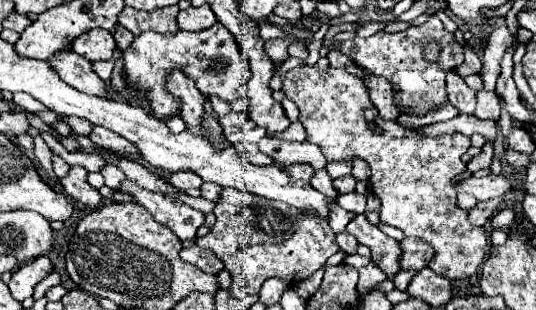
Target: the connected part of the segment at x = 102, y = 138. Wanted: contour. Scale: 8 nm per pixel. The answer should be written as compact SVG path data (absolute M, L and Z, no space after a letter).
M93 126L91 134L87 136L89 140L93 140L95 146L101 146L101 148L113 148L113 150L119 150L119 152L125 152L129 154L131 160L137 160L139 158L139 150L127 140L121 140L121 136L117 136L115 132L103 128L103 126Z

